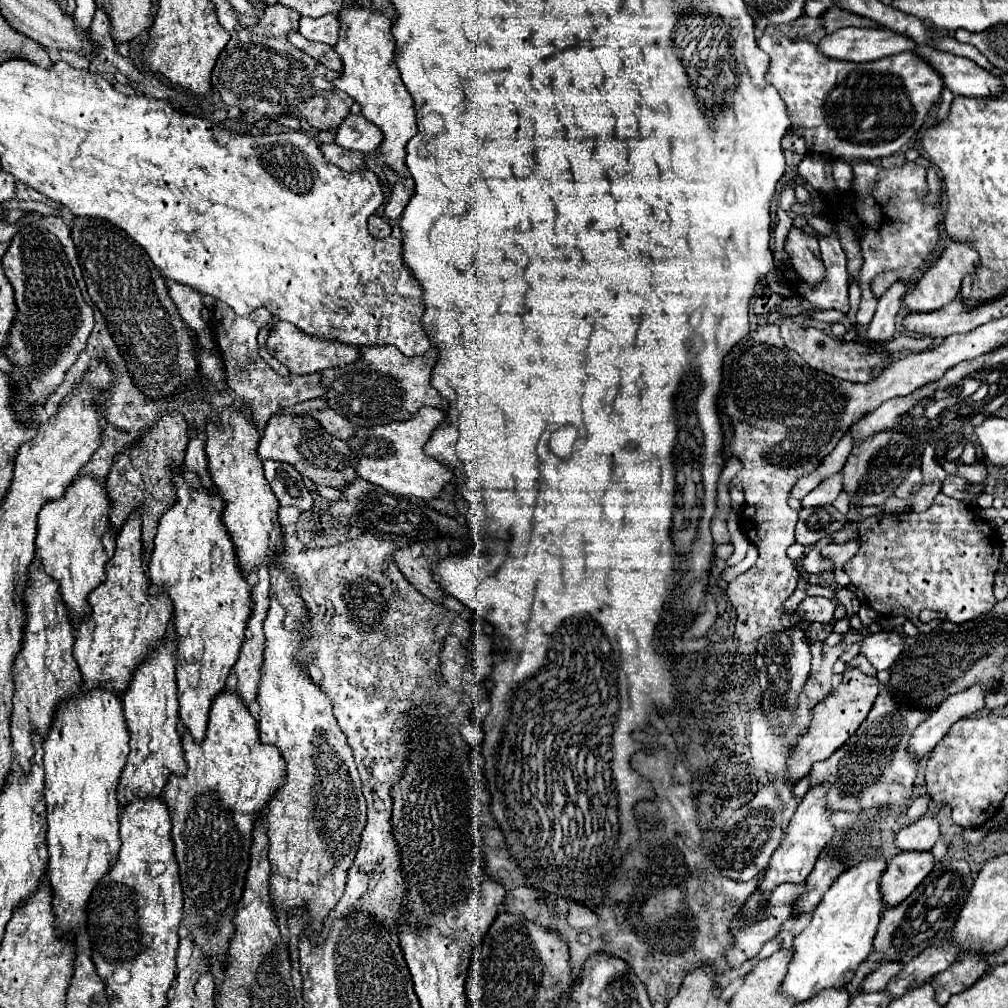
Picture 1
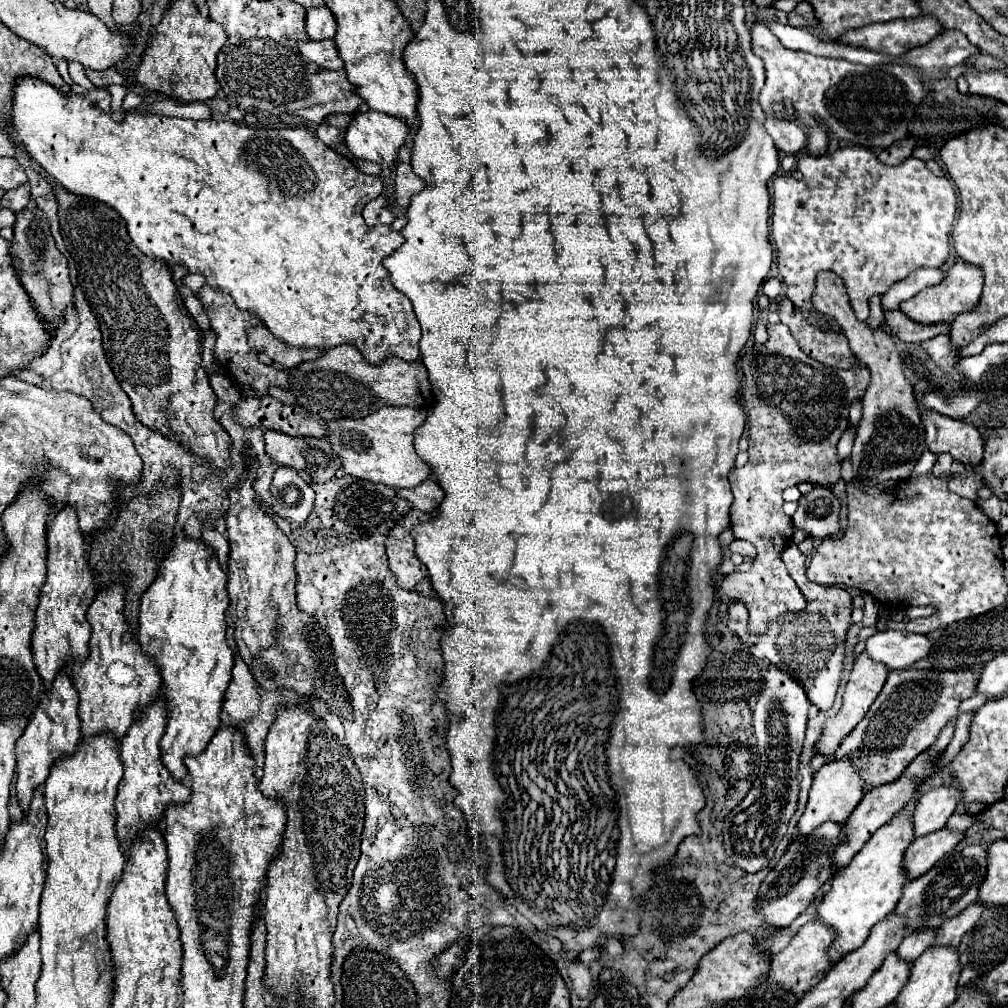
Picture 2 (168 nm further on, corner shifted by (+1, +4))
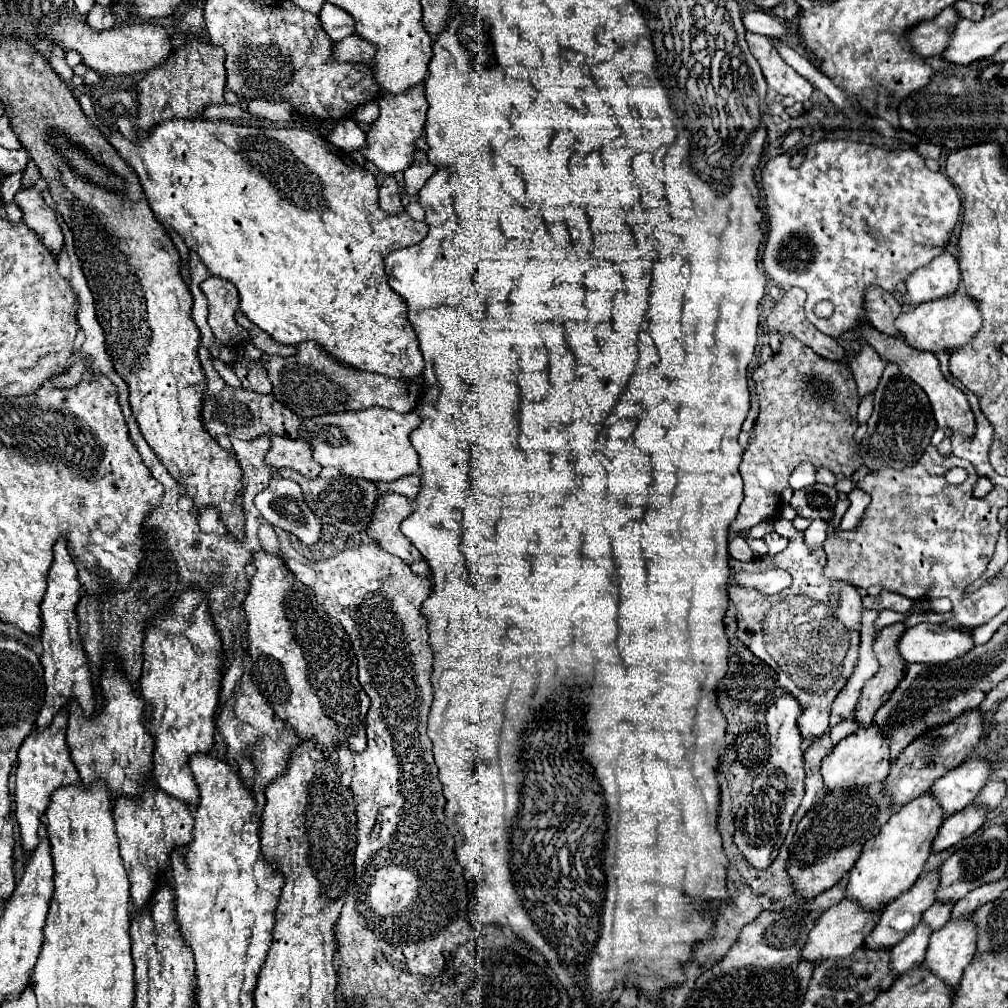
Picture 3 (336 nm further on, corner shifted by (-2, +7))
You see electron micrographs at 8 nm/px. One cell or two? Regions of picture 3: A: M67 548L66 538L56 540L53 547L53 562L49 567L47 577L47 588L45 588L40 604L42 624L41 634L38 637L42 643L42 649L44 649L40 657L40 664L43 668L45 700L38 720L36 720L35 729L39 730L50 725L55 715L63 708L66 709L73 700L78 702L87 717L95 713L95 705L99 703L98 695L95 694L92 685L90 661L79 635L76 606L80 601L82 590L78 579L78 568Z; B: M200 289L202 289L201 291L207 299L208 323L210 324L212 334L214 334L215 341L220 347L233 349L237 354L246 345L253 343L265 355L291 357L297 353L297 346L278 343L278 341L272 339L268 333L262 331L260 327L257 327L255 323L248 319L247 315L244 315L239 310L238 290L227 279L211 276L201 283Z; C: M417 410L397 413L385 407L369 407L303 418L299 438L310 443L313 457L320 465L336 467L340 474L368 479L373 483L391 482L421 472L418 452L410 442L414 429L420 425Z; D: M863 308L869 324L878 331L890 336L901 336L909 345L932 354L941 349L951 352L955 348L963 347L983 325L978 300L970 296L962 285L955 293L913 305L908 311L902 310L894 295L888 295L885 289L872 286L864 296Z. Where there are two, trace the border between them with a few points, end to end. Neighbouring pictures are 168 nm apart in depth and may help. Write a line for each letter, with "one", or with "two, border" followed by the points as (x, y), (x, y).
A: one
B: two, border (239, 310), (234, 316), (235, 320), (249, 334), (251, 342)
C: one
D: two, border (901, 309), (894, 319), (894, 325), (901, 335)

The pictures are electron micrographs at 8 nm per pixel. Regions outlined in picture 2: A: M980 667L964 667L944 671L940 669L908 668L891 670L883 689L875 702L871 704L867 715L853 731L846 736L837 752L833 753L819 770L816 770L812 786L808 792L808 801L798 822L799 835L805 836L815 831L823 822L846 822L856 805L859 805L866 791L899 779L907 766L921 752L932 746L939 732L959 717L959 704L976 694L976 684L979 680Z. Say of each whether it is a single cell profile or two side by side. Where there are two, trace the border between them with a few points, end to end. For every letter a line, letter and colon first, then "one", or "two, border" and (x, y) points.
A: two, border (829, 760), (848, 756), (859, 771), (866, 790)

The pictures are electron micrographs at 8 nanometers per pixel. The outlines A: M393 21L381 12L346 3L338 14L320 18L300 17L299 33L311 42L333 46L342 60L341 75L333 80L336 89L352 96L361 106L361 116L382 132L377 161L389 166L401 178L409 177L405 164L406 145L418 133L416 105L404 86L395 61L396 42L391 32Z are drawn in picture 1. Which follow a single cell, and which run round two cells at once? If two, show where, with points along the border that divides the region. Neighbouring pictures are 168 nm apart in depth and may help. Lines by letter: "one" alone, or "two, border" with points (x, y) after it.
A: two, border (337, 14), (339, 27), (338, 37), (334, 46)

